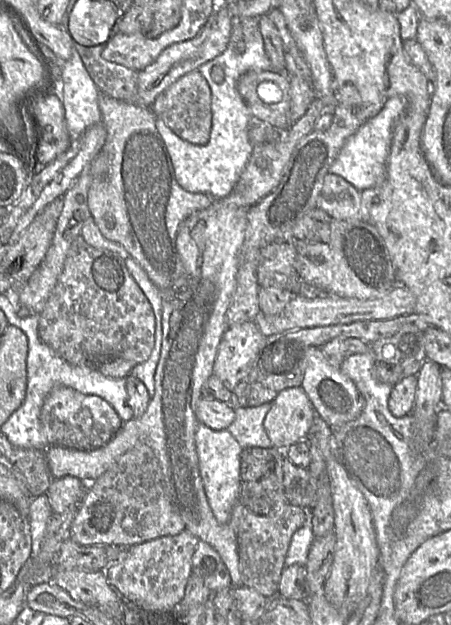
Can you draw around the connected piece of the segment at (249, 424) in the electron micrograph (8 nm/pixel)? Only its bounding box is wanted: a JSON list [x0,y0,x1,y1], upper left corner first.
[228,403,272,448]

